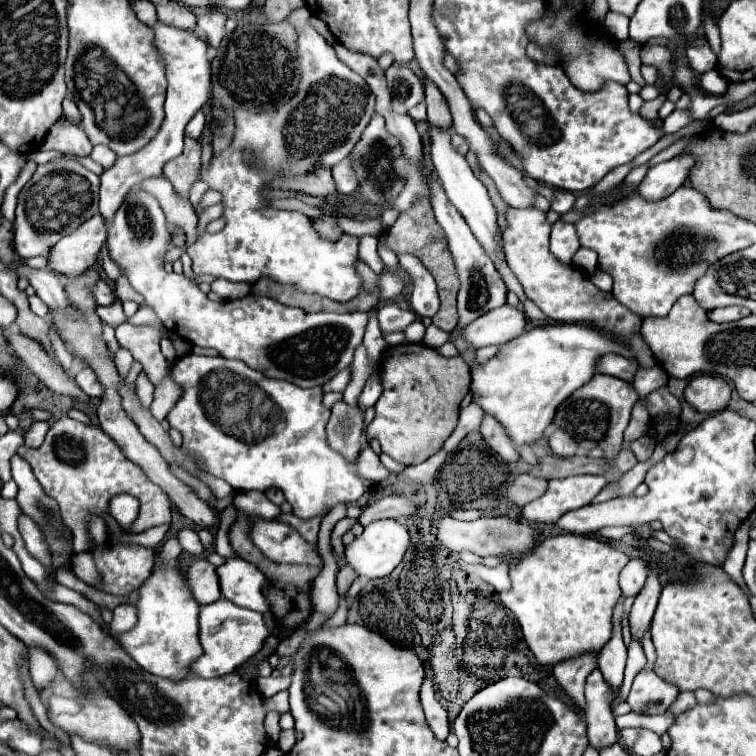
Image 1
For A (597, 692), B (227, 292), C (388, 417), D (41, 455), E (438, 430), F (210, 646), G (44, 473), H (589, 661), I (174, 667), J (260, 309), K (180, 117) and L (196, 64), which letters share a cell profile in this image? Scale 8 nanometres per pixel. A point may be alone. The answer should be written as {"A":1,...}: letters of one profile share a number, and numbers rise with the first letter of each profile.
{"A":1,"B":2,"C":3,"D":4,"E":3,"F":5,"G":4,"H":6,"I":7,"J":8,"K":9,"L":9}

